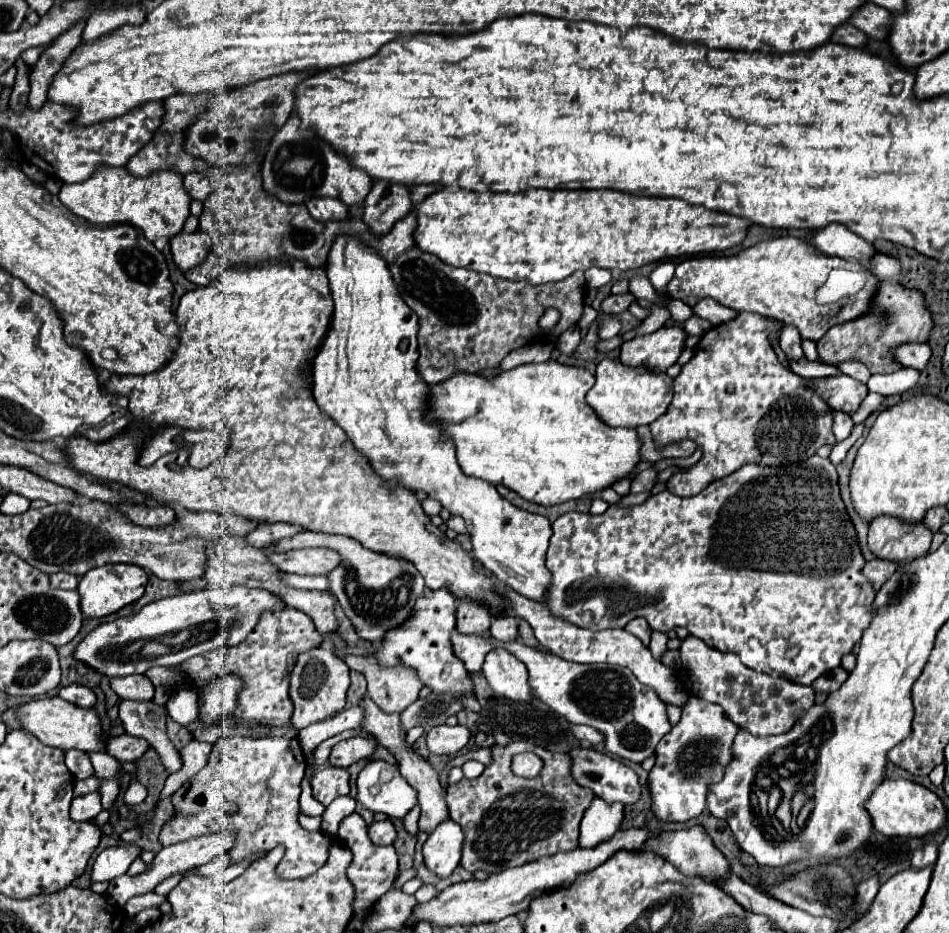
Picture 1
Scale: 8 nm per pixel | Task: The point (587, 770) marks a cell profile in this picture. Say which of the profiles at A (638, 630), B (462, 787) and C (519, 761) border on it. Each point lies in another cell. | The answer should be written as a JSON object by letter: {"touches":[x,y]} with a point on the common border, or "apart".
{"A":"apart","B":{"touches":[575,780]},"C":"apart"}

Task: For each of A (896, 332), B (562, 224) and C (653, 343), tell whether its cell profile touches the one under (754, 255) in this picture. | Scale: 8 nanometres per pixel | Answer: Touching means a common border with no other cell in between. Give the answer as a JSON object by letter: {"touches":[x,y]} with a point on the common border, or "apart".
{"A":{"touches":[855,318]},"B":{"touches":[700,255]},"C":"apart"}

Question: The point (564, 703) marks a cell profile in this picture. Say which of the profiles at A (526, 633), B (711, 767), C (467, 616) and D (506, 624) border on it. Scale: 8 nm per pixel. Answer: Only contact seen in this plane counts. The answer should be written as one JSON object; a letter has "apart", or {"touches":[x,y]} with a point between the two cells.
{"A":{"touches":[532,647]},"B":{"touches":[662,738]},"C":{"touches":[470,633]},"D":{"touches":[501,640]}}

